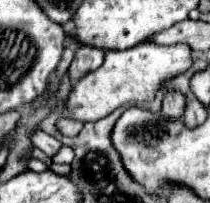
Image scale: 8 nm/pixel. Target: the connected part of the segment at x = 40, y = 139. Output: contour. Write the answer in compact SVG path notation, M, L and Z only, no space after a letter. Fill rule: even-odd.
M38 130L38 132L34 134L32 142L34 142L34 144L36 144L36 148L40 148L48 158L52 158L52 156L60 150L60 146L62 146L62 142L60 142L60 140L56 140L56 138L52 138L52 136L44 134L42 130Z

